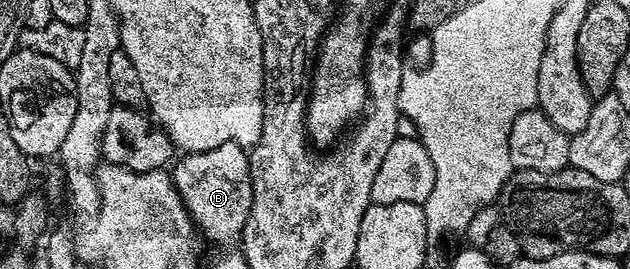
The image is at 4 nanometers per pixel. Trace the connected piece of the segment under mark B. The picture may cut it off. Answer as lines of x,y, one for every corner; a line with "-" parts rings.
225,143
216,145
216,149
191,151
181,157
183,159
178,164
173,164
172,178
195,228
216,243
230,243
233,239
235,242
252,209
252,177
247,148
238,143

